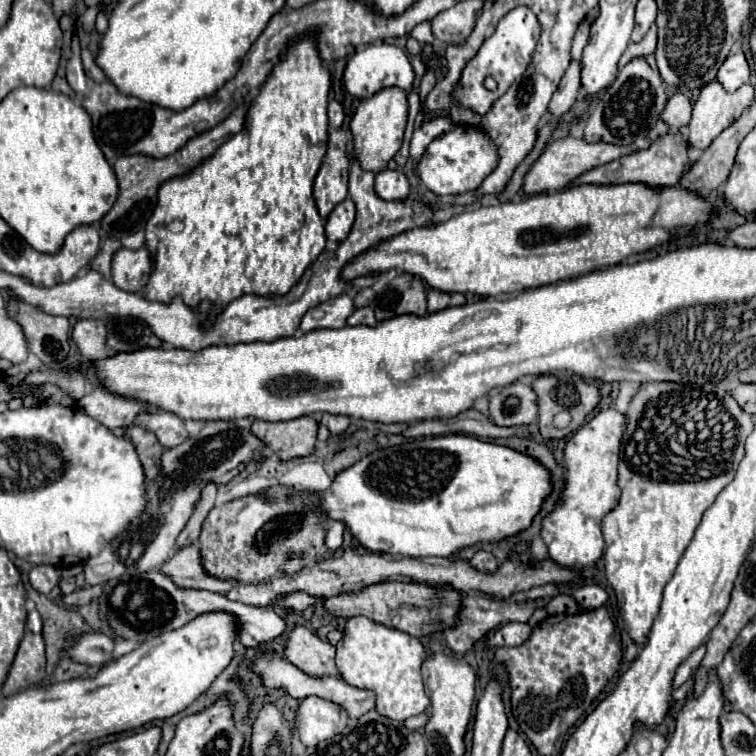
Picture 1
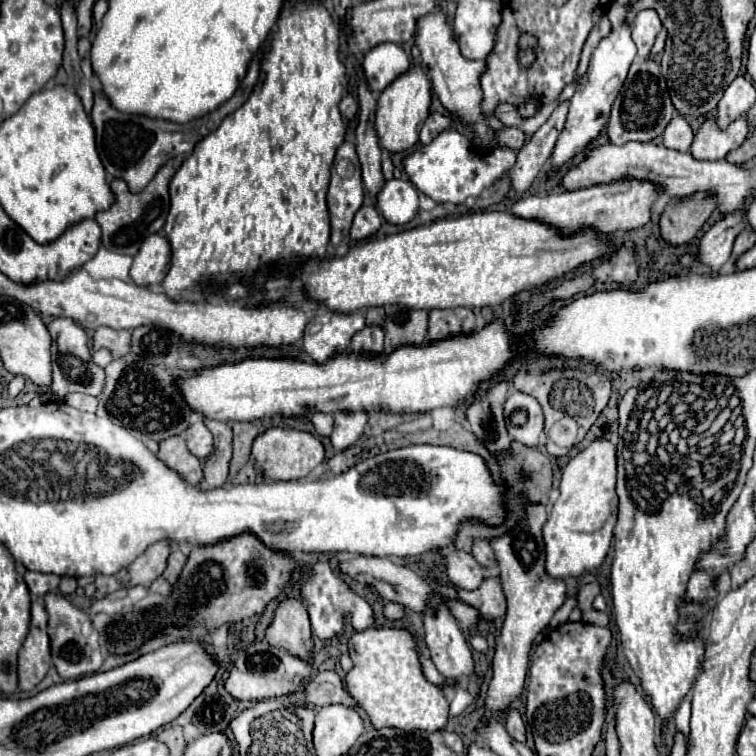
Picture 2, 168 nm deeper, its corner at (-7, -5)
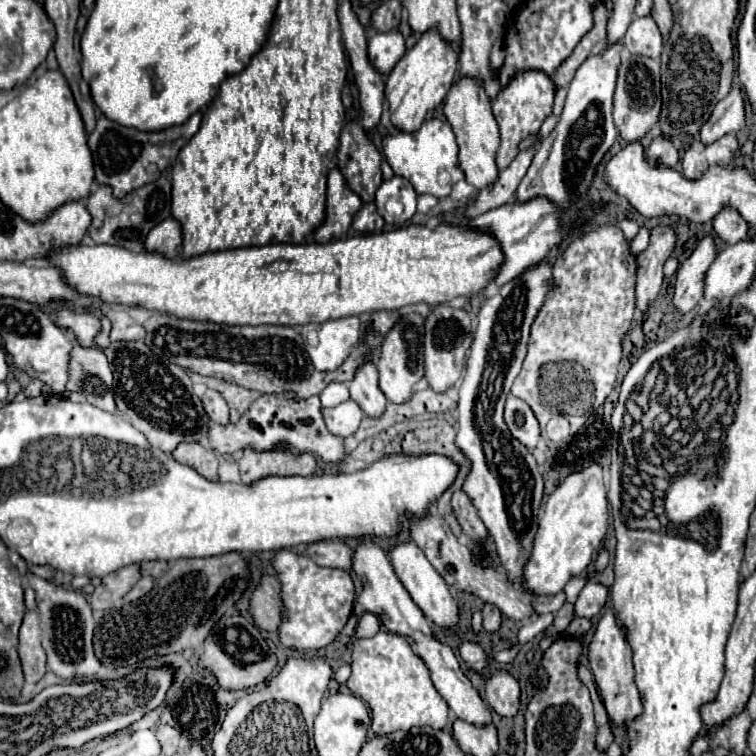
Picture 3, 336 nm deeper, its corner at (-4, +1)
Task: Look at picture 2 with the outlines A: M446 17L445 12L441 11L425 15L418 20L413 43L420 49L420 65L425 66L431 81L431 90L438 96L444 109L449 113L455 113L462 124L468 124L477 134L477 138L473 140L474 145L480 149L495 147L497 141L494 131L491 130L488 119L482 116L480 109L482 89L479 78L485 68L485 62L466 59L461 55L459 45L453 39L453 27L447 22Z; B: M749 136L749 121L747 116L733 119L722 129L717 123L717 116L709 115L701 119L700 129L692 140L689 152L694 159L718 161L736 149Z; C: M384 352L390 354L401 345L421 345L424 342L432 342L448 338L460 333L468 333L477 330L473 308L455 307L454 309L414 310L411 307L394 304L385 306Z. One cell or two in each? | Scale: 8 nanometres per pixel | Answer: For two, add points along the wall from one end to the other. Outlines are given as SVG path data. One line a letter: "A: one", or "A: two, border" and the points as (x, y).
A: one
B: one
C: two, border (429, 310), (426, 332), (427, 341)

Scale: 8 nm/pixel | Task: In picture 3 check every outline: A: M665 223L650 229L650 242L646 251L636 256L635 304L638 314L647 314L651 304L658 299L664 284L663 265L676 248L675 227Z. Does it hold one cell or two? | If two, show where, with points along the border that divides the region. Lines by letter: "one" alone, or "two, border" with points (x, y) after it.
A: one

